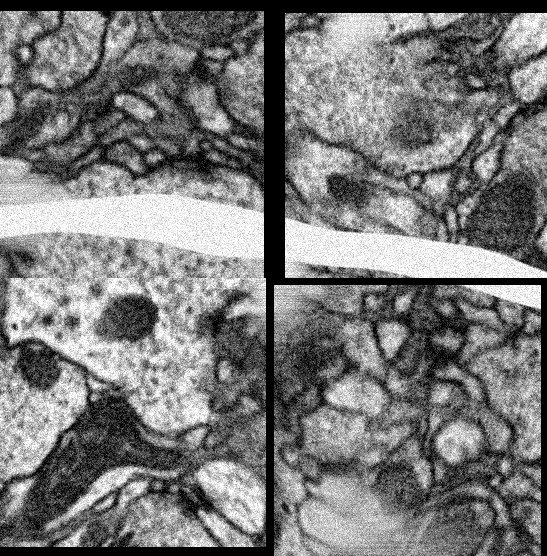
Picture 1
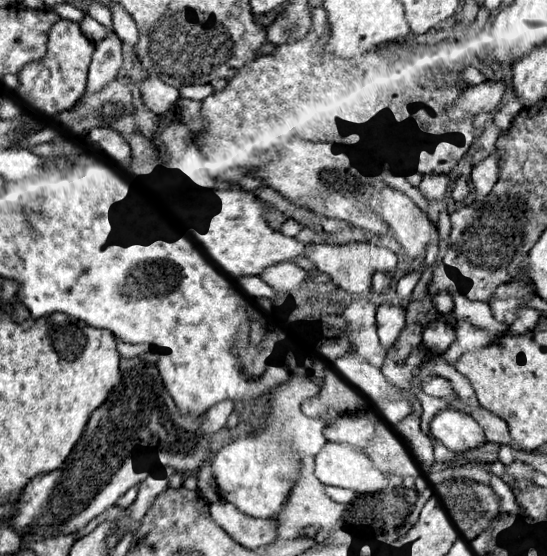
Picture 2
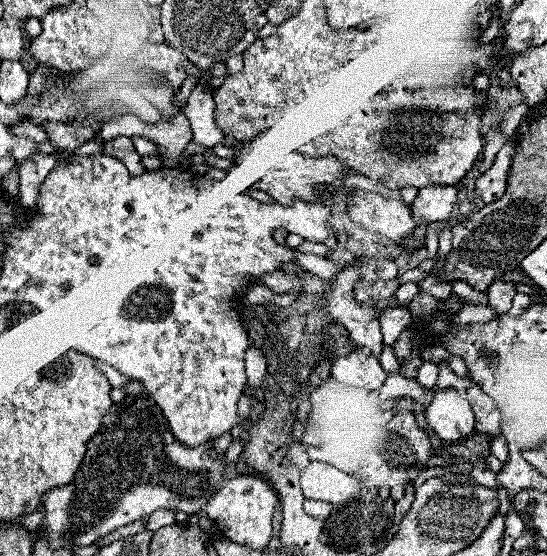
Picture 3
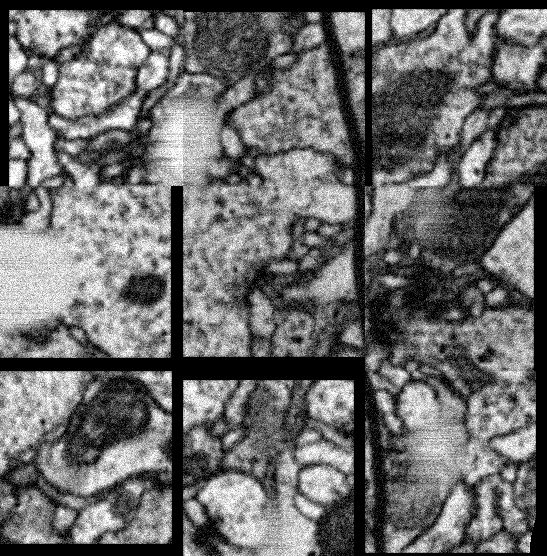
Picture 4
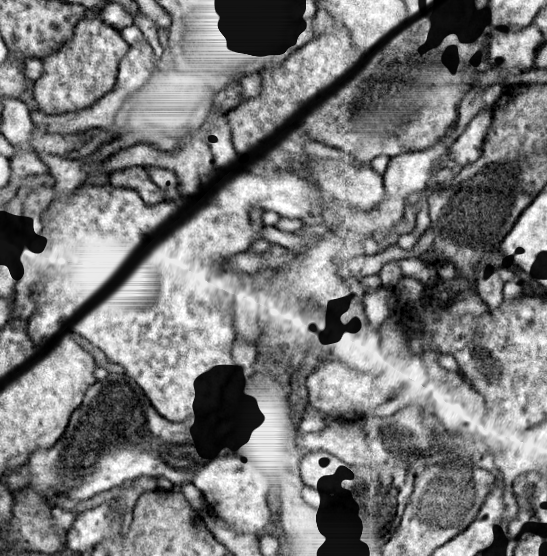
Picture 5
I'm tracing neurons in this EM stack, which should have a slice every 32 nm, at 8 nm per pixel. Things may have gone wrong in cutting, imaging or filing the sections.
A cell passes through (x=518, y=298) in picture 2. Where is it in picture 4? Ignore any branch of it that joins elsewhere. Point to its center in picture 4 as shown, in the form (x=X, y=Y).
(x=474, y=302)

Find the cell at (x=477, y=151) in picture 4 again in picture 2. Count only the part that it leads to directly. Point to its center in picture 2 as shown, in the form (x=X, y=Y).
(x=484, y=179)

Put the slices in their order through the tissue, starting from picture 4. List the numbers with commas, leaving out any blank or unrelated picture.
4, 5, 3, 1, 2

